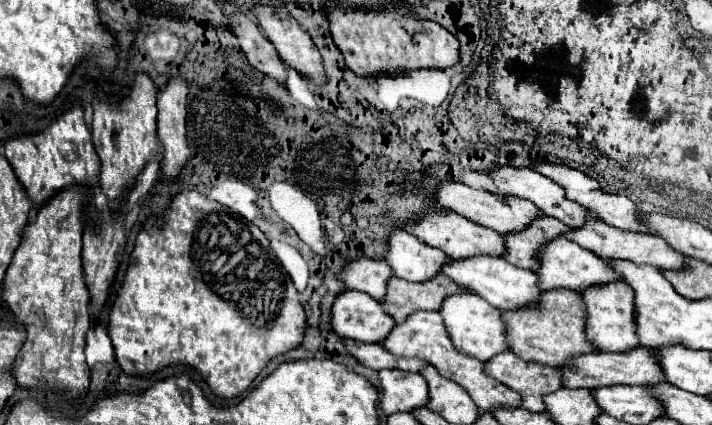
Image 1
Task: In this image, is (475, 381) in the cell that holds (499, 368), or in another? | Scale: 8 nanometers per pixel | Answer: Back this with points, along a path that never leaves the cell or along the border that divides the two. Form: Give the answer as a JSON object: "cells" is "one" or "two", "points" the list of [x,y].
{"cells":"two","points":[[484,364],[484,374],[500,381],[503,385],[516,391],[521,396],[520,406]]}

